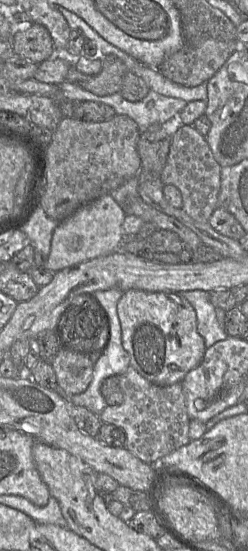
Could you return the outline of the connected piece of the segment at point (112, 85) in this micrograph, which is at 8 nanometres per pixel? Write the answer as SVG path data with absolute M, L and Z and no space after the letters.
M114 55L101 56L101 60L102 69L97 75L87 75L81 73L73 66L72 60L72 65L67 73L66 81L76 84L98 96L106 96L114 93L119 93L121 89L122 79L124 75L129 72L128 68L121 59Z

